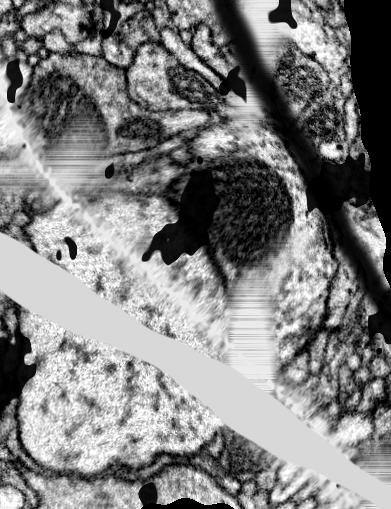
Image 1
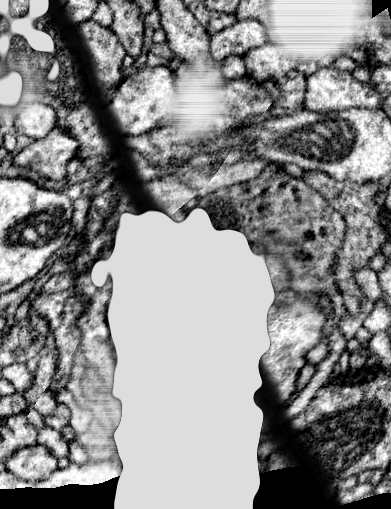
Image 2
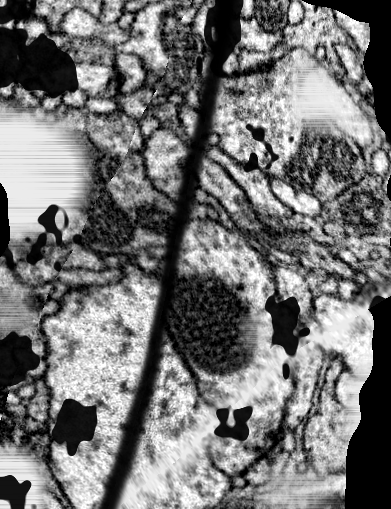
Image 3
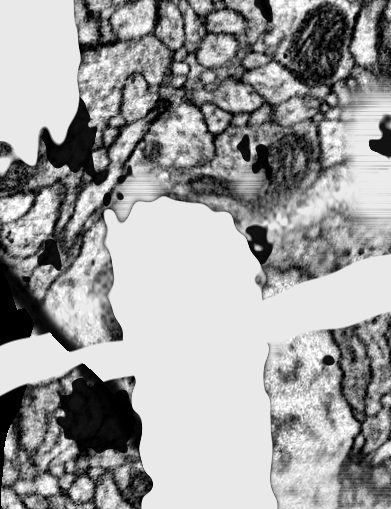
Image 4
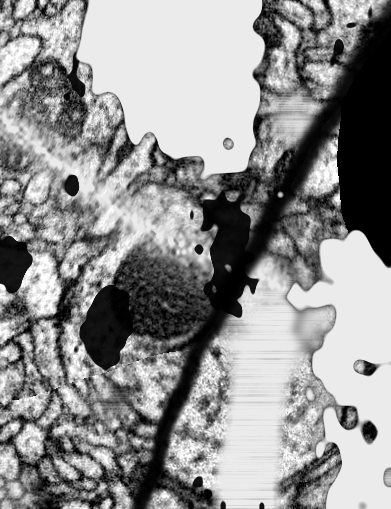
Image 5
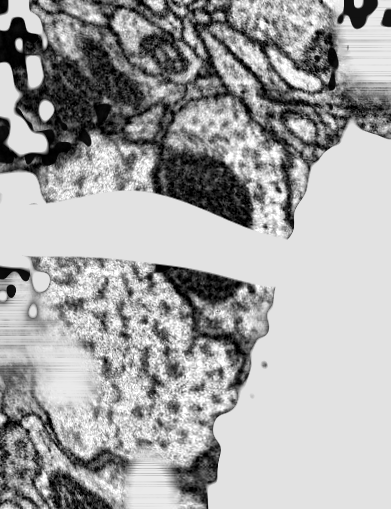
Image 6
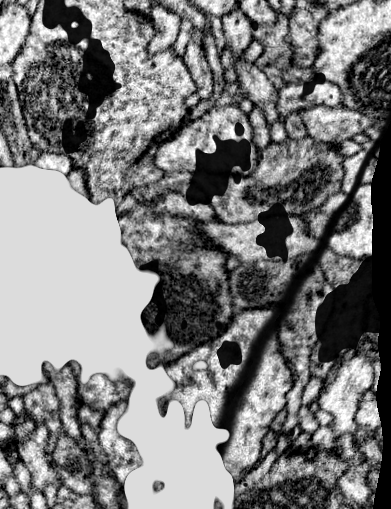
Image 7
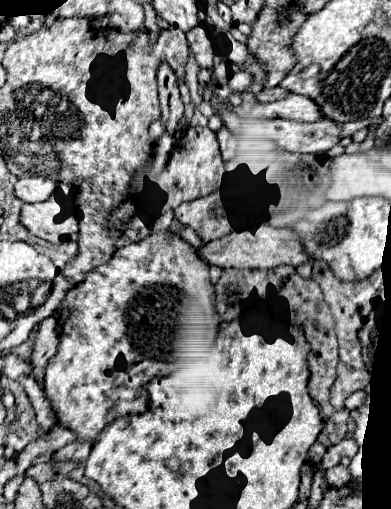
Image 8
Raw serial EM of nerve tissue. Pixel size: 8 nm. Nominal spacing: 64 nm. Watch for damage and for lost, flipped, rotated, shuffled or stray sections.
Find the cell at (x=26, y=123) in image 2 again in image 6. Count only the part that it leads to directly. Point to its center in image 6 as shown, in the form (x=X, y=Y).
(x=291, y=74)

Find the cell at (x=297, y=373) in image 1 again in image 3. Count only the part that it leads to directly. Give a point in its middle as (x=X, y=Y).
(x=257, y=475)

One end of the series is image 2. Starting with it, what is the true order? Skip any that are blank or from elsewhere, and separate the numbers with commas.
2, 7, 8, 4, 5, 1, 3, 6

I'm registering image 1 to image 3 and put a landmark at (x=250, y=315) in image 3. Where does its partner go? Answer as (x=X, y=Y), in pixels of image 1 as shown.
(x=289, y=195)

